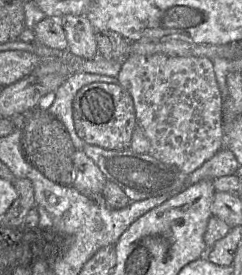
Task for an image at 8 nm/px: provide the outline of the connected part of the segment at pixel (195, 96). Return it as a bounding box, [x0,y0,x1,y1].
[116,55,226,175]

